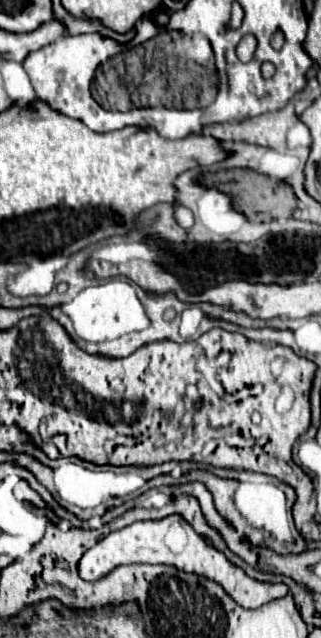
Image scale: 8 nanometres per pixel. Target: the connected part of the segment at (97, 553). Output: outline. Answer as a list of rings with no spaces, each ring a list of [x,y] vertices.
[[[172,514],[160,520],[140,520],[130,526],[124,526],[120,530],[110,532],[102,540],[98,540],[90,550],[86,550],[78,562],[78,574],[84,580],[98,580],[106,576],[112,568],[120,564],[134,564],[134,562],[146,562],[146,564],[170,564],[186,572],[196,572],[200,576],[212,578],[218,584],[224,586],[224,590],[244,608],[260,608],[262,604],[282,598],[288,592],[288,586],[278,582],[260,582],[250,578],[242,568],[232,564],[224,552],[214,548],[204,536],[200,536],[182,516]]]

